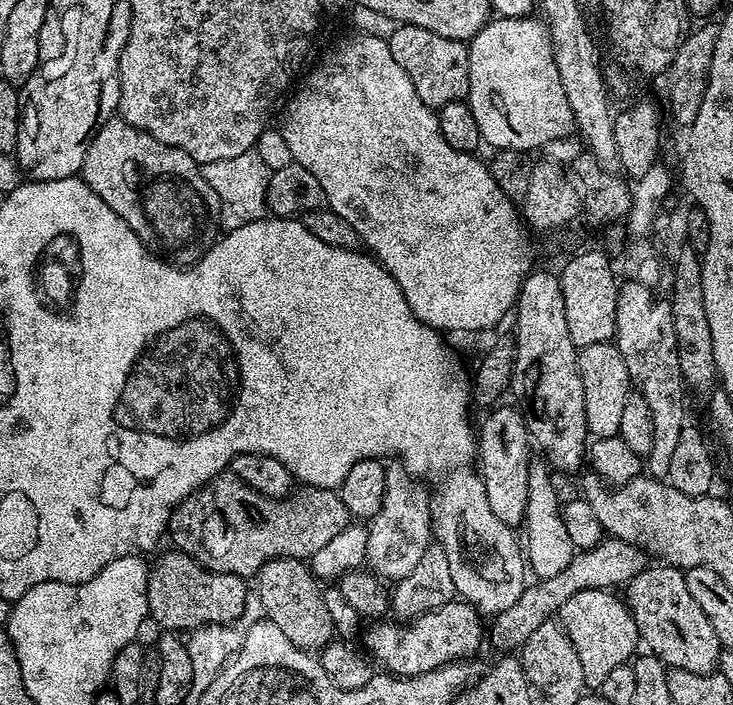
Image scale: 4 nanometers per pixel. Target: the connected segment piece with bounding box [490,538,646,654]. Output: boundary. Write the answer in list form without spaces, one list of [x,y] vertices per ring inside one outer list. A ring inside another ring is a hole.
[[[605,538],[593,548],[577,551],[573,560],[560,574],[545,580],[537,579],[534,584],[529,583],[518,598],[518,602],[510,606],[510,610],[495,613],[493,620],[496,621],[493,622],[492,628],[490,624],[490,644],[492,640],[493,646],[500,651],[500,654],[515,653],[524,647],[526,638],[530,638],[530,634],[534,634],[534,630],[538,630],[542,622],[553,619],[560,608],[566,606],[566,602],[574,598],[574,594],[578,594],[578,590],[587,588],[616,590],[619,589],[619,584],[620,587],[627,585],[629,580],[634,579],[646,567],[644,555],[646,552],[643,547],[615,538]]]

